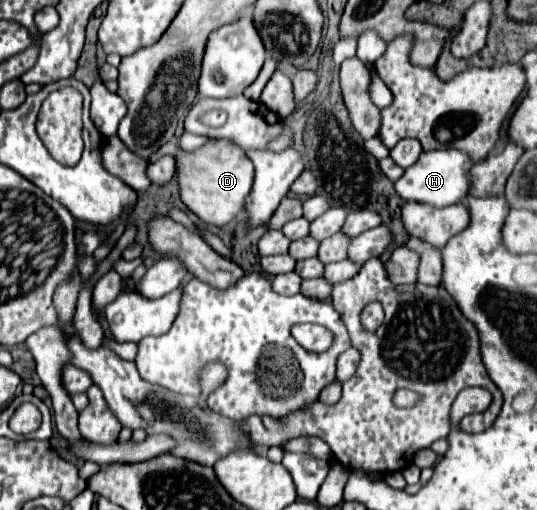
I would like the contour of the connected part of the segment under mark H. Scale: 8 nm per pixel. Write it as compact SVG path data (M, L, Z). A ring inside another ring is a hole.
M440 149L440 151L422 151L420 159L404 171L404 175L394 183L398 195L404 201L430 203L434 207L448 207L462 201L470 191L470 165L472 159L458 149Z

